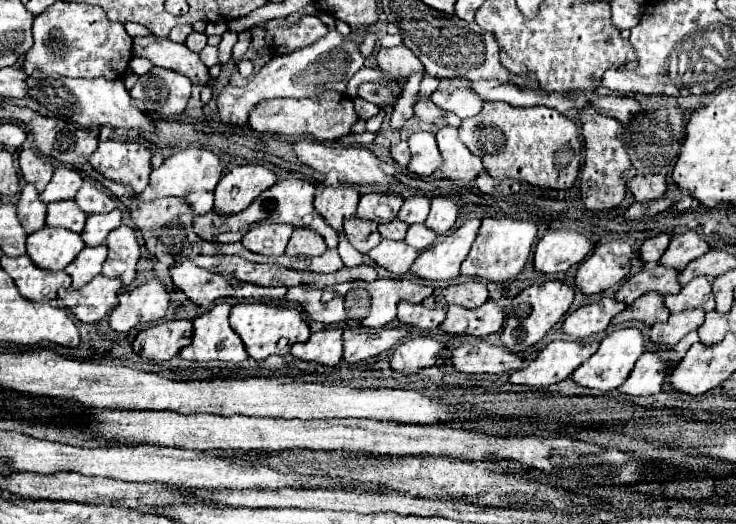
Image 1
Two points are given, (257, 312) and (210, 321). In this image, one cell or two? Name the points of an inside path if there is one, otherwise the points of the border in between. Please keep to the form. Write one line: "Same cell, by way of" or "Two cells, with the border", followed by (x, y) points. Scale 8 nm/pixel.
Two cells, with the border (232, 307), (229, 316), (230, 325), (240, 336), (240, 339), (242, 339), (249, 356)

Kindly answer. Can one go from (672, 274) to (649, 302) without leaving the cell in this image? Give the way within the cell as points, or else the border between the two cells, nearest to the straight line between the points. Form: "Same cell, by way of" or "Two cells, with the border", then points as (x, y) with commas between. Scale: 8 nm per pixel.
Two cells, with the border (627, 305), (631, 305), (635, 300), (638, 300), (638, 297), (644, 295), (644, 293), (658, 292), (664, 296)

